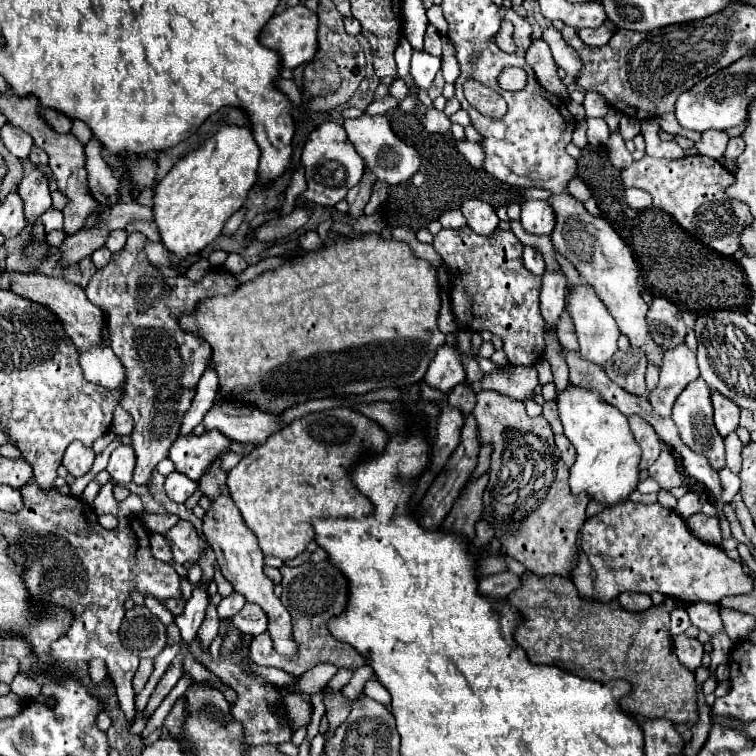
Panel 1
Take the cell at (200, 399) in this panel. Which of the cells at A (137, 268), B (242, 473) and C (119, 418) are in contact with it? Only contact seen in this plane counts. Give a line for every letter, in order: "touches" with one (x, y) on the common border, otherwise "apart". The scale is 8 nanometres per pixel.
A: touches (192, 399)
B: apart
C: apart

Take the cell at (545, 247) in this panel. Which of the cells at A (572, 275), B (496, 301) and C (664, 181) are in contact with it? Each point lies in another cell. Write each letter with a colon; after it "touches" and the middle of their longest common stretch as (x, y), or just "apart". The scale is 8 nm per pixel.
A: touches (557, 261)
B: touches (517, 238)
C: apart

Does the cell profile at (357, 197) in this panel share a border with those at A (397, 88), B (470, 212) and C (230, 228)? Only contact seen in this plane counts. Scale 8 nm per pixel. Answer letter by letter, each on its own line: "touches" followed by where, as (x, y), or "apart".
A: apart
B: apart
C: apart

